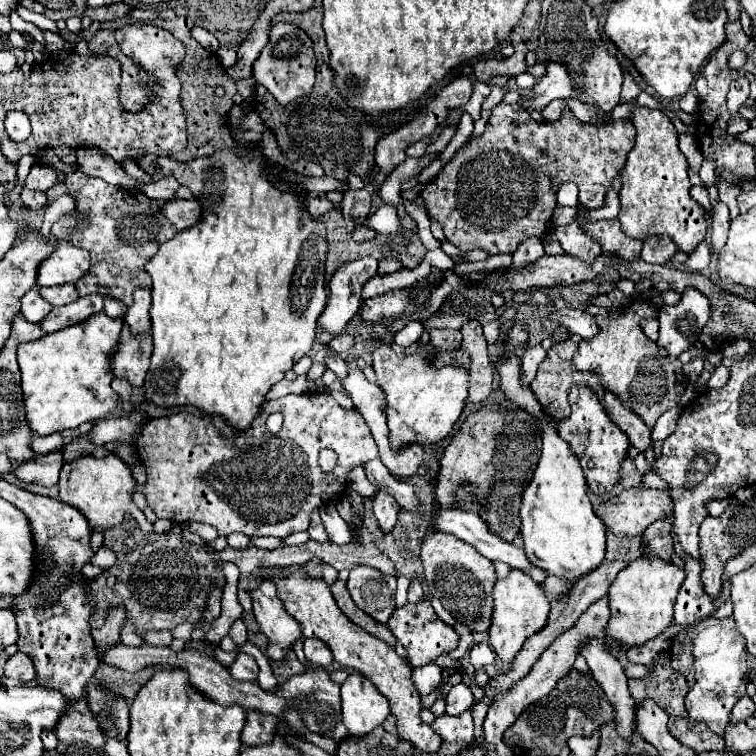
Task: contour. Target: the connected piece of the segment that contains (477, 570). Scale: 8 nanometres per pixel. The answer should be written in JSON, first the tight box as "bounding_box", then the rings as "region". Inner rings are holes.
{"bounding_box":[420,531,496,633],"region":[[[428,531],[420,541],[420,557],[424,563],[426,595],[438,597],[450,615],[468,625],[474,633],[482,633],[490,627],[492,611],[492,585],[496,583],[494,563],[478,553],[472,545],[462,543],[454,535],[442,531]]]}

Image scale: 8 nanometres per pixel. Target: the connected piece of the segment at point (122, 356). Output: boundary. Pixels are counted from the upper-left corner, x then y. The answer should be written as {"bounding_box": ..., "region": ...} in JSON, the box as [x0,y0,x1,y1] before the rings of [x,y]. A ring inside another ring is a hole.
{"bounding_box":[114,325,152,387],"region":[[[124,325],[118,353],[114,353],[114,375],[126,379],[132,387],[142,387],[152,357],[152,339],[150,335],[130,335],[130,329]]]}

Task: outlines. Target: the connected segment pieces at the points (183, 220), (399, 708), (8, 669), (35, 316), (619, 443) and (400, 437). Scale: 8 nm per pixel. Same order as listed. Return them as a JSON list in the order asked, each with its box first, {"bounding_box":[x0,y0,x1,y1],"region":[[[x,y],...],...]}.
[{"bounding_box":[160,199,200,231],"region":[[[170,199],[170,201],[160,205],[160,213],[166,219],[170,219],[170,223],[178,231],[182,231],[186,227],[192,227],[198,221],[198,211],[200,211],[200,207],[198,207],[198,201],[194,201],[194,199],[188,199],[188,201]]]},{"bounding_box":[272,571,442,751],"region":[[[298,571],[298,573],[284,575],[284,577],[272,577],[272,581],[278,589],[278,597],[284,603],[284,609],[302,625],[304,637],[322,639],[330,647],[334,659],[342,667],[352,667],[352,669],[360,671],[378,687],[378,691],[384,697],[388,697],[392,713],[398,717],[398,735],[402,739],[414,743],[422,751],[438,751],[442,739],[432,731],[430,725],[420,721],[420,715],[418,715],[422,709],[420,695],[416,693],[416,689],[410,681],[412,667],[408,665],[408,661],[398,657],[394,647],[390,647],[388,643],[382,643],[374,635],[362,631],[356,623],[352,623],[334,603],[332,591],[324,583],[324,579],[314,579],[314,577]]]},{"bounding_box":[4,651,36,681],"region":[[[18,651],[16,655],[8,657],[6,661],[6,667],[4,667],[4,675],[10,677],[10,679],[20,679],[20,681],[32,681],[36,677],[36,667],[34,667],[34,661]]]},{"bounding_box":[20,289,50,323],"region":[[[30,289],[24,297],[22,297],[22,311],[20,315],[30,321],[30,323],[40,323],[46,315],[50,313],[50,303],[46,303],[40,295],[38,289]]]},{"bounding_box":[558,383,630,493],"region":[[[580,383],[572,385],[568,401],[572,405],[572,415],[558,423],[558,435],[564,441],[568,441],[568,445],[580,457],[580,465],[584,469],[588,487],[594,493],[606,493],[620,479],[620,465],[630,447],[628,435],[618,431],[618,425],[612,423],[610,415],[606,415],[606,409],[598,401],[598,395],[592,389],[588,389],[586,385],[580,385]]]},{"bounding_box":[374,345,470,449],"region":[[[380,345],[374,351],[374,373],[380,389],[386,393],[386,415],[390,427],[390,443],[394,449],[408,443],[438,443],[444,439],[460,417],[470,387],[470,371],[464,367],[432,365],[432,345],[424,345],[414,355],[398,357],[392,347]]]}]

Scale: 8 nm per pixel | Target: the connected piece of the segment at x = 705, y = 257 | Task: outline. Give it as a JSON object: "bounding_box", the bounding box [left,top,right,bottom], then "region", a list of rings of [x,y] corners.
{"bounding_box":[686,243,712,271],"region":[[[700,243],[700,245],[696,247],[696,251],[694,251],[694,255],[690,255],[690,257],[688,257],[686,267],[688,267],[690,271],[702,271],[702,269],[706,269],[706,267],[708,267],[710,257],[712,257],[710,245],[708,245],[708,243]]]}

